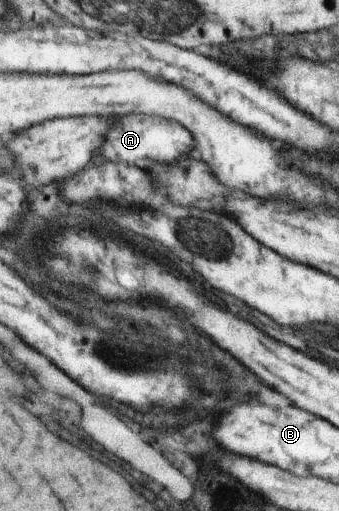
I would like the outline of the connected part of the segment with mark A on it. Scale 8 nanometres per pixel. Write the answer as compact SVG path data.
M134 114L134 116L122 116L116 118L116 122L110 128L110 134L106 136L102 144L102 154L112 162L126 162L126 164L138 164L142 168L152 168L154 158L156 162L176 162L190 154L190 148L194 146L194 138L190 130L186 130L182 124L174 120L166 120L160 116L146 116L146 114Z

